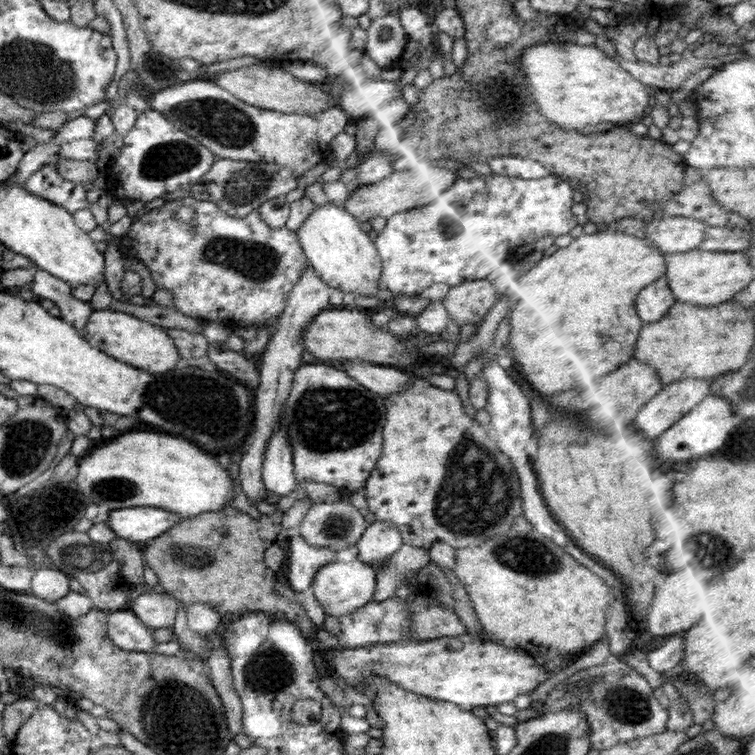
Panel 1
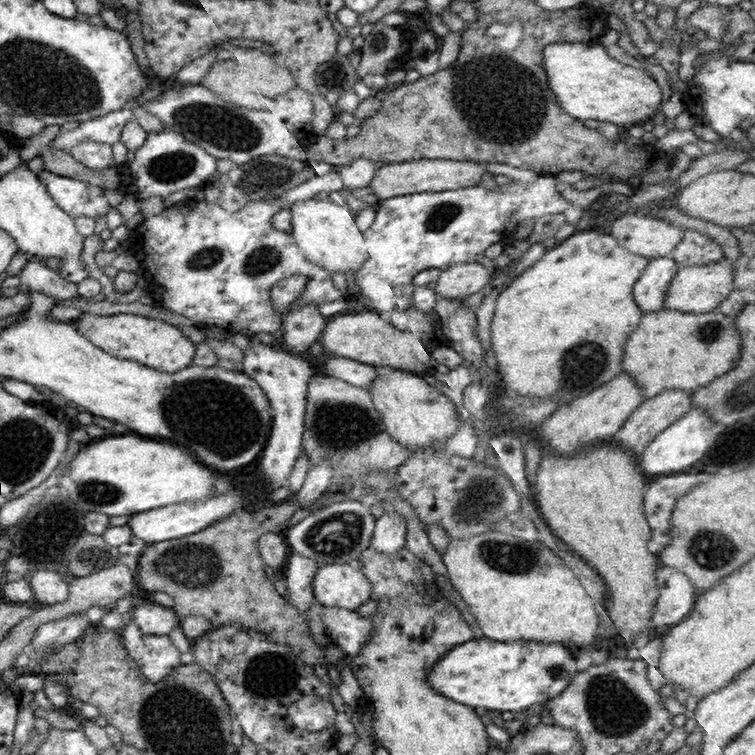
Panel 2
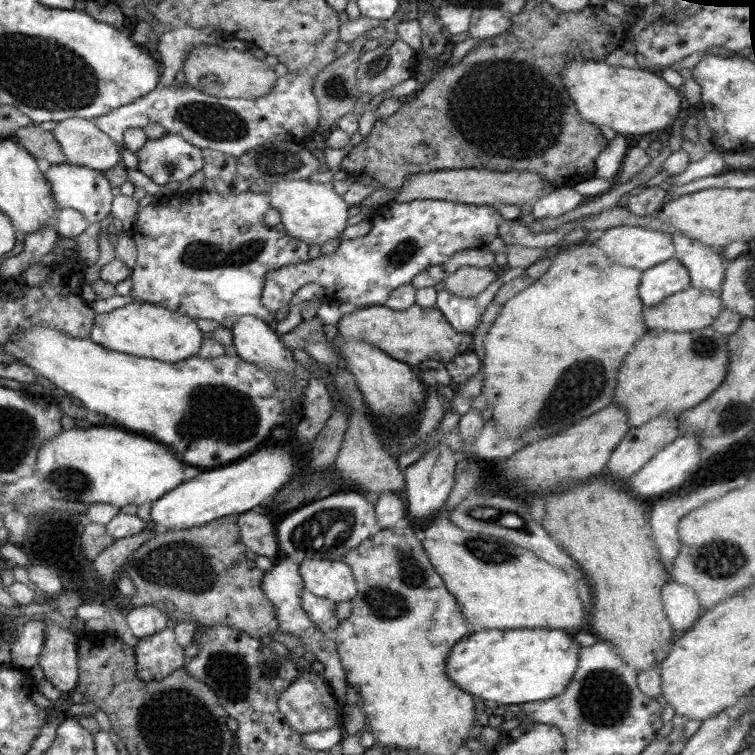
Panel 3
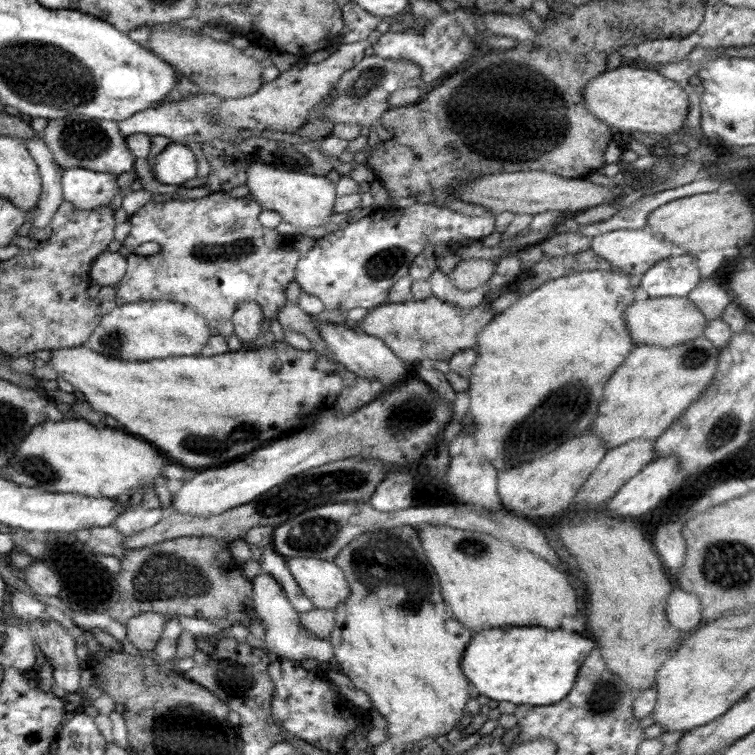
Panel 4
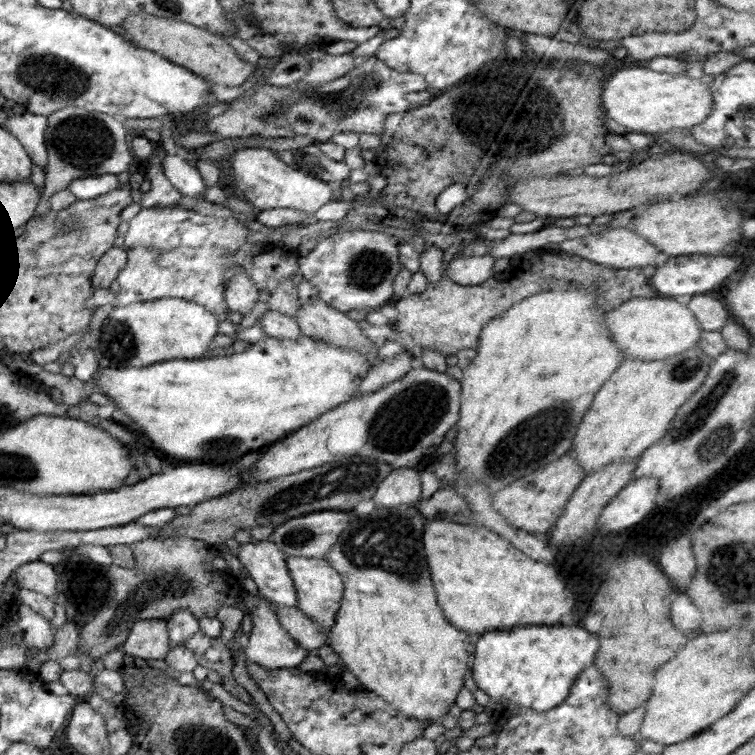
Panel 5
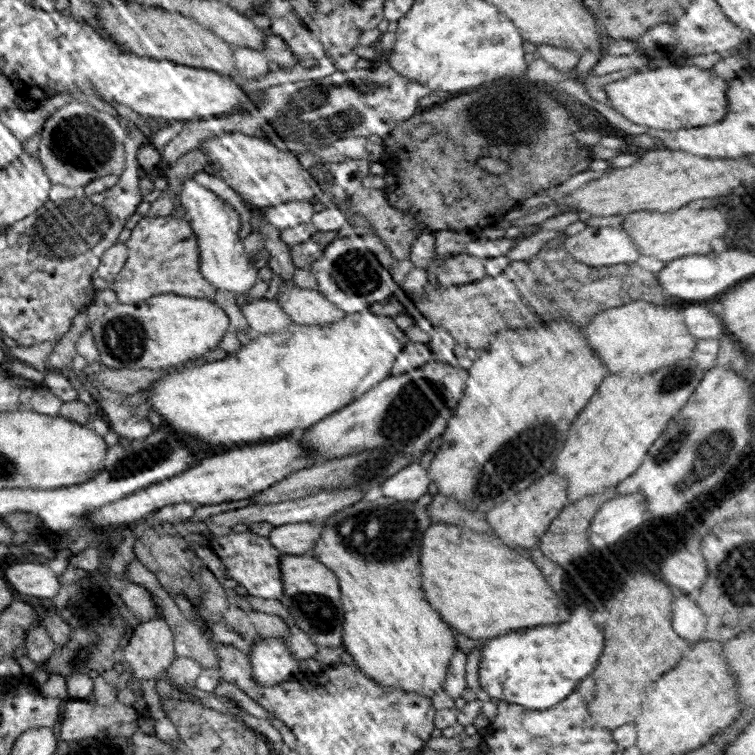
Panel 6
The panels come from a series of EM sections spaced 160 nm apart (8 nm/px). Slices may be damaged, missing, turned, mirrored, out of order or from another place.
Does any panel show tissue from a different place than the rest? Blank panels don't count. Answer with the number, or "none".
none

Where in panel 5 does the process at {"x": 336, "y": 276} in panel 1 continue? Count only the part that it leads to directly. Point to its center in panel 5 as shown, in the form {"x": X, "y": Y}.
{"x": 262, "y": 179}

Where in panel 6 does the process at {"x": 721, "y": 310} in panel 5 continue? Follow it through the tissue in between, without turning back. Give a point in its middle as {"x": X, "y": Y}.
{"x": 700, "y": 321}

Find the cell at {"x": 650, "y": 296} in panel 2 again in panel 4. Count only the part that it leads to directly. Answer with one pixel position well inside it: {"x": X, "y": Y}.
{"x": 673, "y": 277}

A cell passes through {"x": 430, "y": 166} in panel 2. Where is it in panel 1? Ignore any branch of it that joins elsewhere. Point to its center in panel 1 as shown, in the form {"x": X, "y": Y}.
{"x": 404, "y": 190}

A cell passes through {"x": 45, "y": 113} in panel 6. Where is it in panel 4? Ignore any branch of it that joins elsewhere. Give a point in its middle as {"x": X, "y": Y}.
{"x": 51, "y": 173}

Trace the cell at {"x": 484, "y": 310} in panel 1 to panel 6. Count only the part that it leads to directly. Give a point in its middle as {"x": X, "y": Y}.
{"x": 459, "y": 270}

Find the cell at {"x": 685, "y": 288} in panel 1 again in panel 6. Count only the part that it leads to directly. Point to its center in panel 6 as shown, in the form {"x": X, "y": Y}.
{"x": 633, "y": 340}

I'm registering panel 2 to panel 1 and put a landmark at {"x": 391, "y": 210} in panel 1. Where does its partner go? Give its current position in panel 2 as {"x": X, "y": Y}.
{"x": 382, "y": 197}

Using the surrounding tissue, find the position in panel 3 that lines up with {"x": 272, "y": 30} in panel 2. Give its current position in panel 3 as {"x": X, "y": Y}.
{"x": 278, "y": 38}

